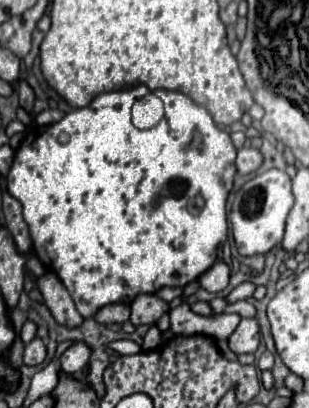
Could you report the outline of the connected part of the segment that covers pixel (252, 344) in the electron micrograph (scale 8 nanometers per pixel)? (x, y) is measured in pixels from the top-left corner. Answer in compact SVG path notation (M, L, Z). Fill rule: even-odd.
M254 317L242 319L238 329L228 339L228 345L234 353L256 353L260 347L260 325Z

